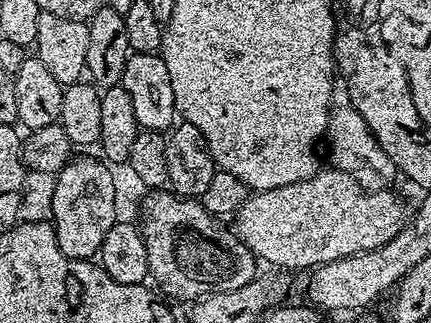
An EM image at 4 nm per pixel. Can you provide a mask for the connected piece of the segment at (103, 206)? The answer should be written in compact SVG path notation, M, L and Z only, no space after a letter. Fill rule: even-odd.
M72 157L55 174L51 222L55 227L57 244L67 258L94 259L105 240L105 232L109 232L117 220L112 167L106 161L96 158Z

